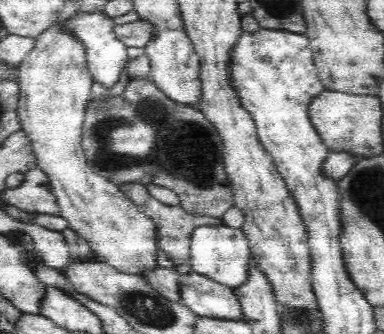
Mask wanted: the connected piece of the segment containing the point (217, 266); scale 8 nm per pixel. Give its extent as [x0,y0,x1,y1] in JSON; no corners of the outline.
[190,226,254,289]

